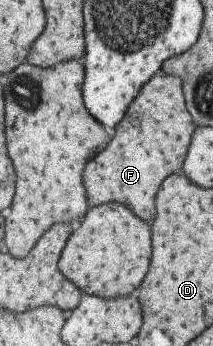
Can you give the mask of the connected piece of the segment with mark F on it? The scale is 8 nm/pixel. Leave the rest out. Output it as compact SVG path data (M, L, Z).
M151 76L151 80L147 84L141 86L139 94L131 100L127 114L121 118L121 122L115 126L115 134L111 138L111 142L97 152L83 168L83 186L87 192L87 206L97 206L97 204L105 204L105 202L121 202L123 206L127 206L135 216L143 218L143 220L153 220L153 198L155 192L161 184L161 180L167 174L173 174L179 170L179 166L183 164L183 156L187 150L187 142L189 136L193 134L193 121L189 118L187 108L183 106L183 96L181 96L181 80L175 76Z

